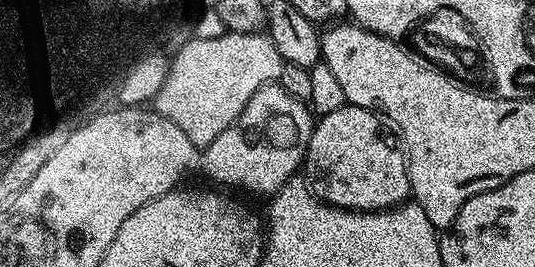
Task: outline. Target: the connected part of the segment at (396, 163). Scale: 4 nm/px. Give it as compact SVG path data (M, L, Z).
M341 106L336 112L321 115L313 123L306 149L305 174L311 192L321 202L337 206L339 211L389 210L411 197L410 178L406 174L406 151L400 145L399 135L375 111L359 106Z

